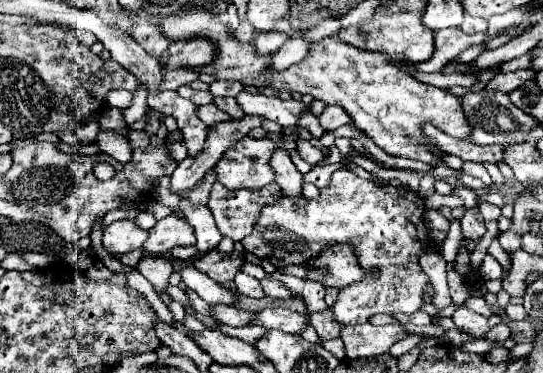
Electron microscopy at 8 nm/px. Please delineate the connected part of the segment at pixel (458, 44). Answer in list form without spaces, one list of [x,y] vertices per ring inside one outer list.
[[[446,28],[434,32],[434,54],[426,62],[410,64],[410,72],[440,72],[450,60],[462,54],[468,46],[486,44],[490,40],[488,34],[464,34],[460,28]]]

